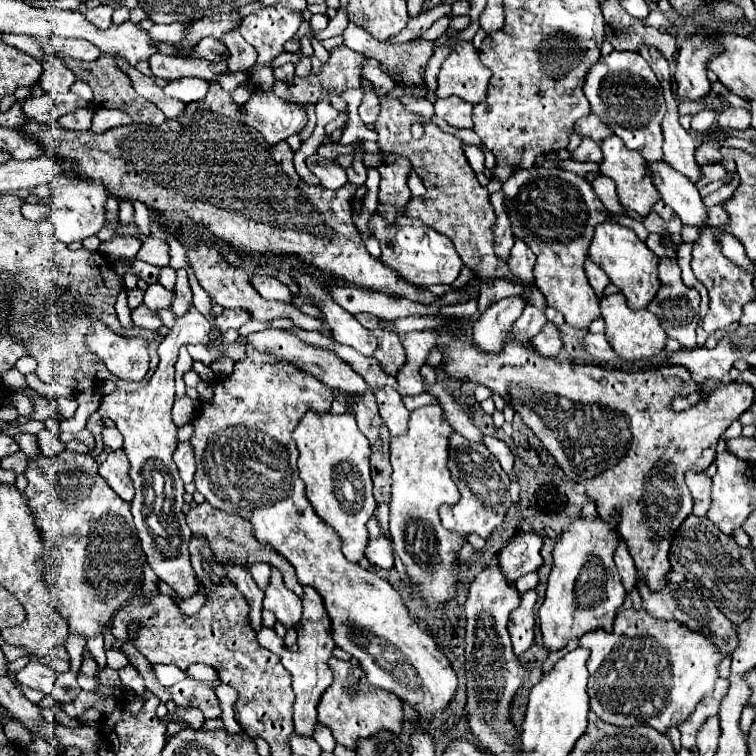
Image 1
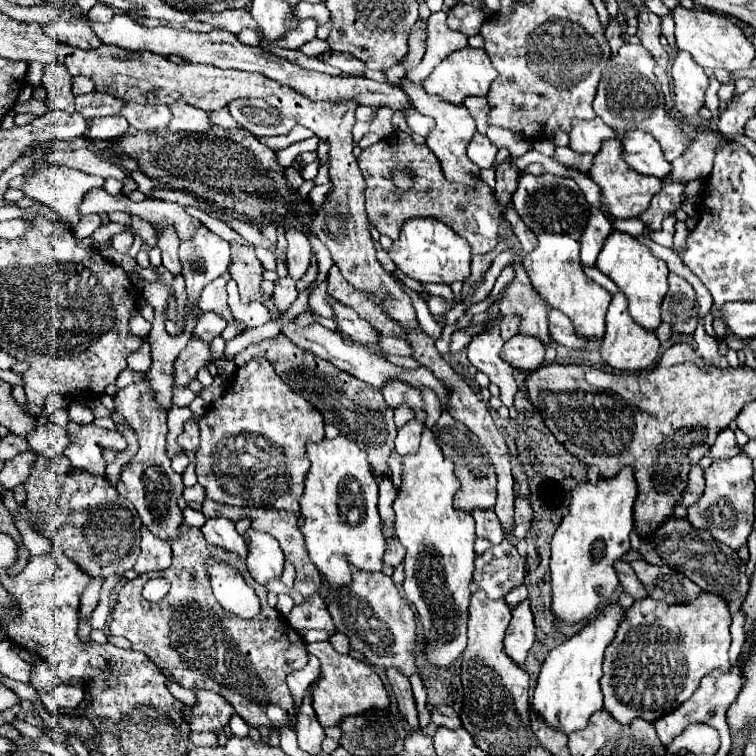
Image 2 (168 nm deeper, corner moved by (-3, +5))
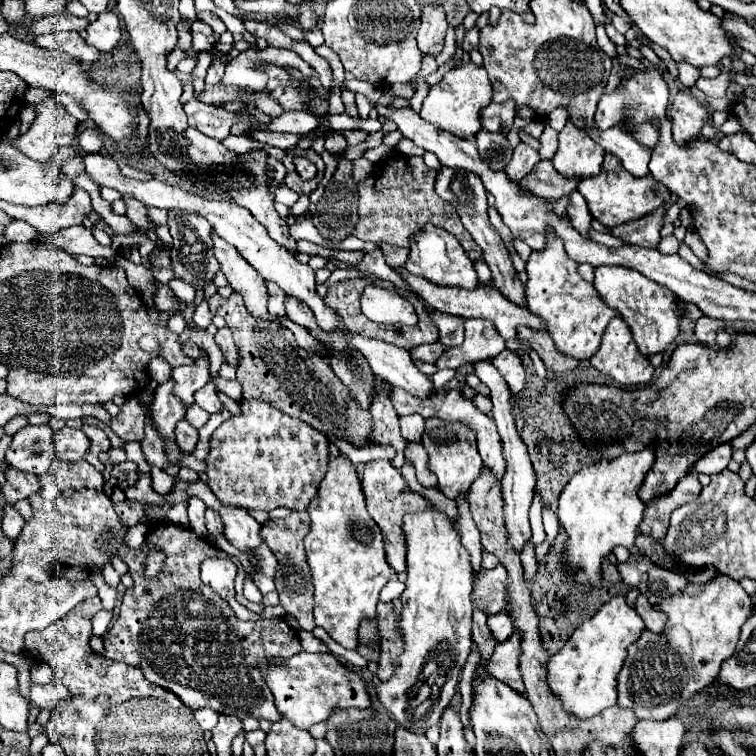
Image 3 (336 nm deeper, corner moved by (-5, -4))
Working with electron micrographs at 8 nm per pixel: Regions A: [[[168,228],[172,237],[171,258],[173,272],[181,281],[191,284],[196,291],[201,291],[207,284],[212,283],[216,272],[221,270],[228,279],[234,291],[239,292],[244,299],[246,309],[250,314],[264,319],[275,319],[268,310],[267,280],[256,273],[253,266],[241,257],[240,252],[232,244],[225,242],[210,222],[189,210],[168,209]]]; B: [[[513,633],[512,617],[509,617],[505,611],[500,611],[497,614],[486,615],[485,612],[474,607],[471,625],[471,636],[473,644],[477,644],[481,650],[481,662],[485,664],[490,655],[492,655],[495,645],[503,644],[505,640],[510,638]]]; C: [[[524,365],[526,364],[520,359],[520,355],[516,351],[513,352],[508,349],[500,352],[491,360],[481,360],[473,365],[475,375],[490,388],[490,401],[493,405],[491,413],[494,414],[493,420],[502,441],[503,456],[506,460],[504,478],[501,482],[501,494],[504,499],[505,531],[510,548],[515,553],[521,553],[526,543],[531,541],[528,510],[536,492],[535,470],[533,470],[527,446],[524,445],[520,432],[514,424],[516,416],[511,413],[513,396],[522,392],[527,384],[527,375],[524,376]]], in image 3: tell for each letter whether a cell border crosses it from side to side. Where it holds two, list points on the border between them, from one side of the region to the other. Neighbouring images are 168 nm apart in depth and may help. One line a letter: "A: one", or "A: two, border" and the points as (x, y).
A: two, border (211, 228), (209, 236), (212, 253), (220, 269)
B: two, border (488, 615), (486, 625), (495, 644)
C: two, border (491, 360), (503, 379), (512, 397)

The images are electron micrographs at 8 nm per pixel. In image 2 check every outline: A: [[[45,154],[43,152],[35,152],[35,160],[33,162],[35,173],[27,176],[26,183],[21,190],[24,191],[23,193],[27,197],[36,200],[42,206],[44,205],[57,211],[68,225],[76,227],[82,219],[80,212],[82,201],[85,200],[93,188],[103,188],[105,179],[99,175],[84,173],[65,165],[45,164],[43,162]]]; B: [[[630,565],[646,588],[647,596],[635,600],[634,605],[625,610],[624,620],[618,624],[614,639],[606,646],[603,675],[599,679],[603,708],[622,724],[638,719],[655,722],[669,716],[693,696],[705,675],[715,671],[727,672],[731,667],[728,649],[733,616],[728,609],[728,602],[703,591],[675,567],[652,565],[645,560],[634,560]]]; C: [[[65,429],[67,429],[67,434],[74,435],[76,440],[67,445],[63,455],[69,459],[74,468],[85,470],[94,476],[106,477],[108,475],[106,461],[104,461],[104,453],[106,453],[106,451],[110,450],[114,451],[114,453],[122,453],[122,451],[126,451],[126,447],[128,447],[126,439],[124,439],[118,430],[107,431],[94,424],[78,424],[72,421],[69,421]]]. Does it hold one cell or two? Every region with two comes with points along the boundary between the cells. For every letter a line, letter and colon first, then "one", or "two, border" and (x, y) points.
A: one
B: two, border (703, 591), (693, 601), (672, 604), (654, 599), (649, 595), (647, 596)
C: one

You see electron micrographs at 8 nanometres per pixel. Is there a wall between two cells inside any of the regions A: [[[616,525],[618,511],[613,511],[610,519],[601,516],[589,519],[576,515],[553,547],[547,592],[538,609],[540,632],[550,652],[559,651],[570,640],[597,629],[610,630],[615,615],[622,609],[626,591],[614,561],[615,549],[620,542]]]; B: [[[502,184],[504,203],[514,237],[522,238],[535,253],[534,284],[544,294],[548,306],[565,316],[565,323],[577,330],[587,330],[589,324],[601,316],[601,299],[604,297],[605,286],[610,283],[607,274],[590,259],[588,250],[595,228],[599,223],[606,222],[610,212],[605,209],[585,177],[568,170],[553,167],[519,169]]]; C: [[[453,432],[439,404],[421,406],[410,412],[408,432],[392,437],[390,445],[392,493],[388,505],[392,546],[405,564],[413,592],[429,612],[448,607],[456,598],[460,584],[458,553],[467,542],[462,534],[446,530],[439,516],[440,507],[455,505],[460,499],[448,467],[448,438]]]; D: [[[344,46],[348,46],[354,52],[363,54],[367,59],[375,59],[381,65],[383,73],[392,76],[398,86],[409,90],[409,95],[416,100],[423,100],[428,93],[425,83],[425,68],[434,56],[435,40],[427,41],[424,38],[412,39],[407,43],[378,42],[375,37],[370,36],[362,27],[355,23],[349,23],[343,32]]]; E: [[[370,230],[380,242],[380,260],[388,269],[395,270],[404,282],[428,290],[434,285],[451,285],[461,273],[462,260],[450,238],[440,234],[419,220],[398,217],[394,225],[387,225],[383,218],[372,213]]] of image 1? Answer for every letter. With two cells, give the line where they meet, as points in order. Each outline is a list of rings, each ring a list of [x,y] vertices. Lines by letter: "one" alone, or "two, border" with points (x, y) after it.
A: one
B: two, border (587, 255), (583, 260), (584, 273), (594, 293), (600, 299)
C: one
D: one
E: one

